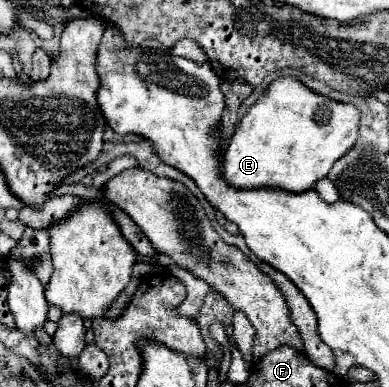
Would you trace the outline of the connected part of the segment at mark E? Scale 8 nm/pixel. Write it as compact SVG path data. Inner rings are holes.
M278 78L238 122L222 160L224 180L238 190L280 188L292 194L306 192L354 146L358 118L356 106L314 94L296 78Z

